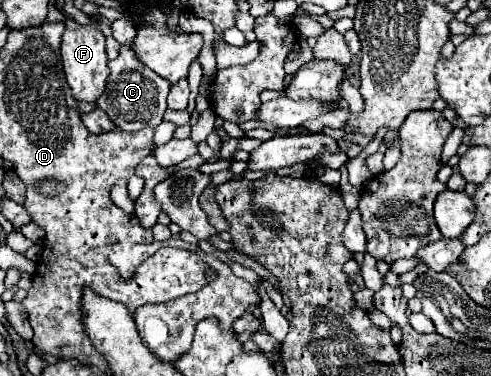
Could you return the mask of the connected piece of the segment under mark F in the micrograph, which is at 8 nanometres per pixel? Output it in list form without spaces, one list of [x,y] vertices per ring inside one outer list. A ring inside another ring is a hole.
[[[93,18],[91,24],[79,26],[75,30],[65,30],[63,40],[61,40],[61,60],[63,60],[63,70],[67,84],[71,86],[71,92],[75,100],[85,100],[85,102],[95,102],[105,88],[109,68],[107,68],[107,54],[105,54],[105,36],[99,30],[99,18]]]

